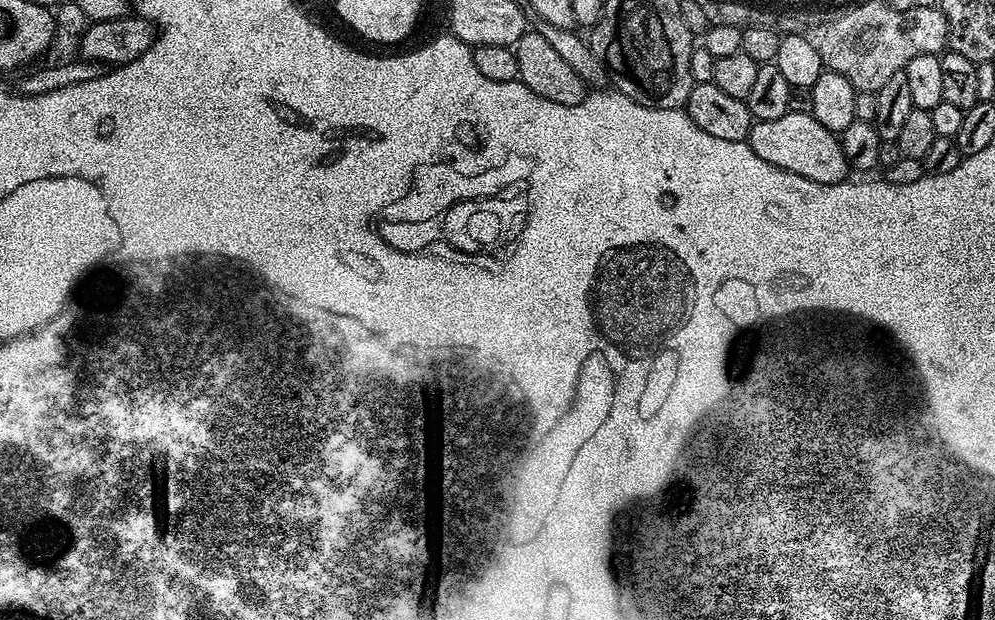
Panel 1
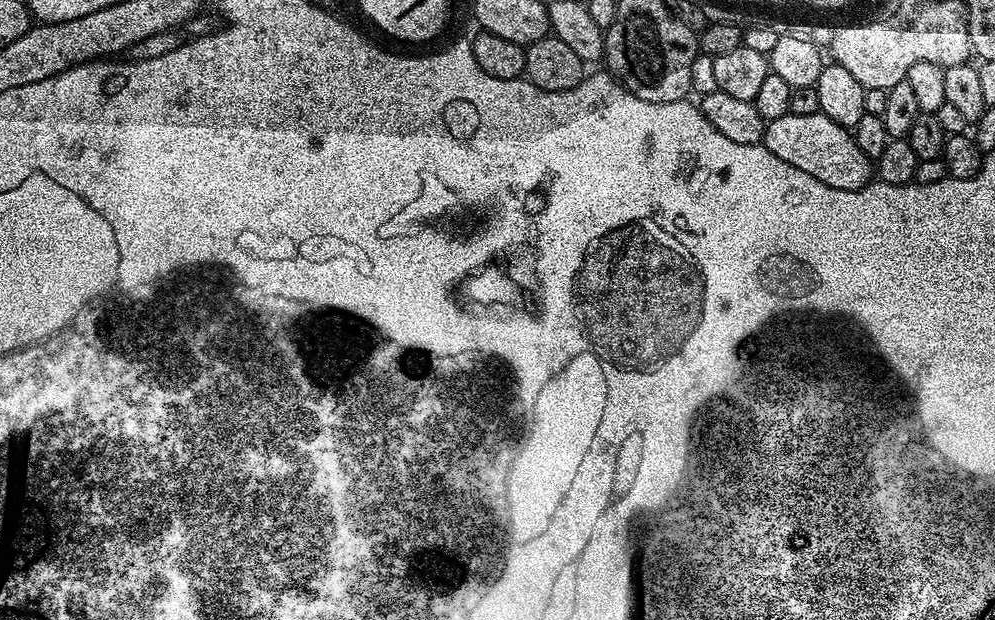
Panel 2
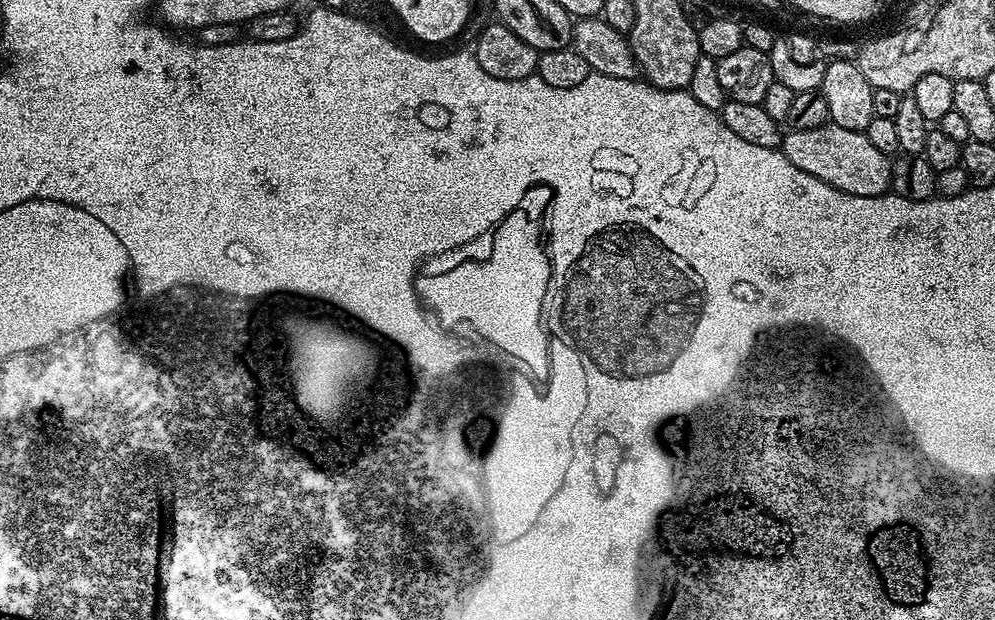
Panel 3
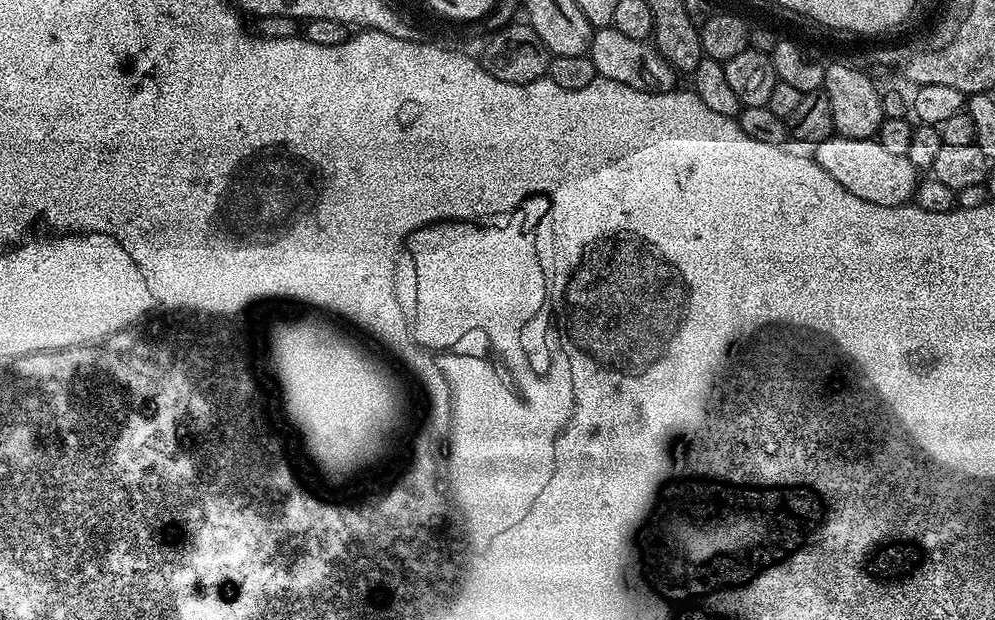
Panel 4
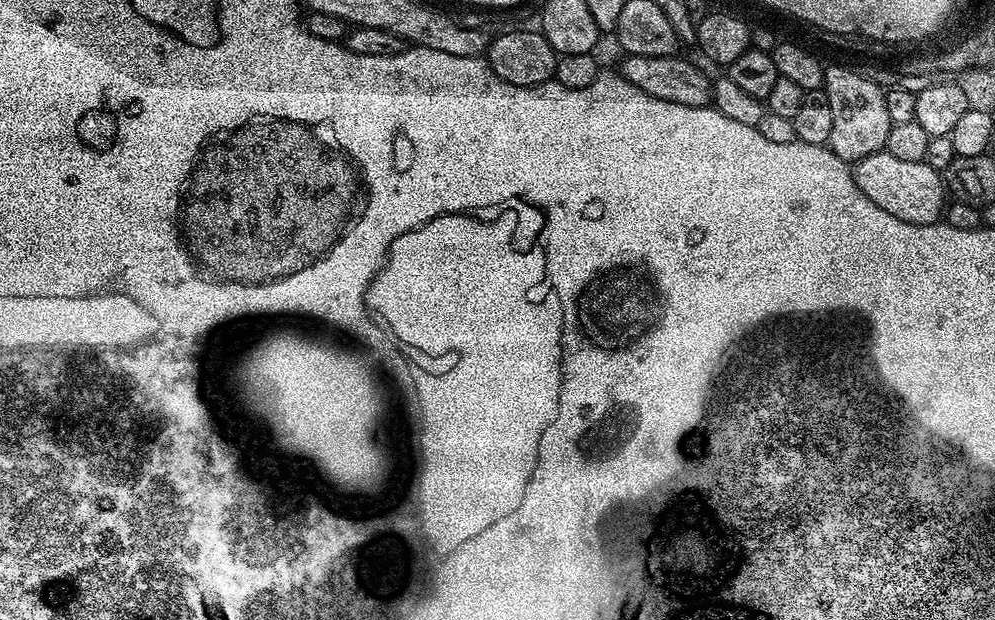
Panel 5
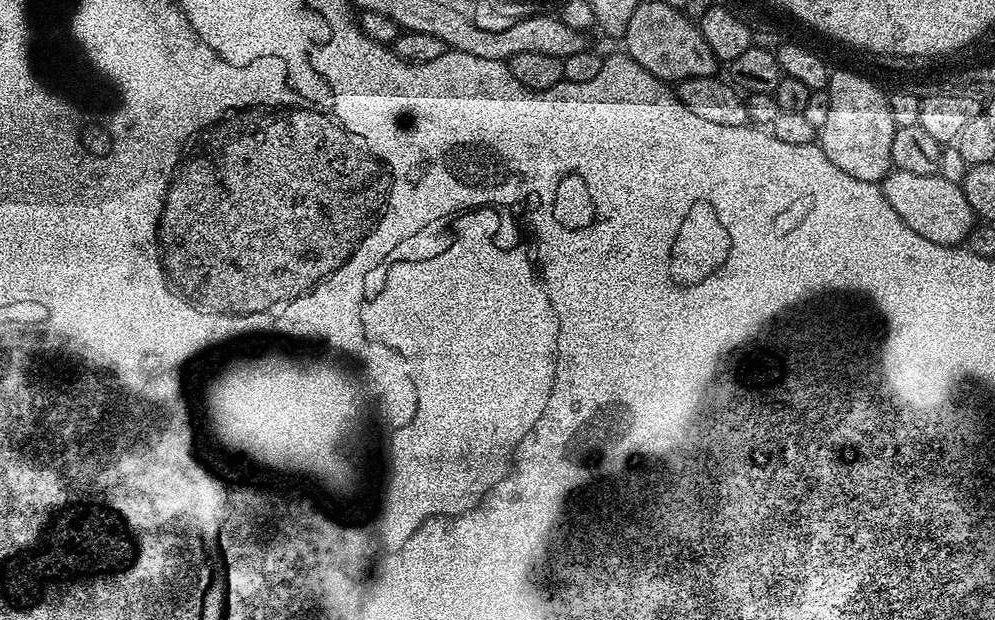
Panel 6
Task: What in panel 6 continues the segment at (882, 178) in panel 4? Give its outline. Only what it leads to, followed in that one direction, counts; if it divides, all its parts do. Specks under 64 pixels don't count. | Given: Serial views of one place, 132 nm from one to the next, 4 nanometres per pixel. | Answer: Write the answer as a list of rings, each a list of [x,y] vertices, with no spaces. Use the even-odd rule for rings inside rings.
[[[893,170],[882,181],[882,195],[888,205],[894,206],[896,219],[901,220],[912,235],[926,238],[929,244],[941,244],[944,249],[963,245],[978,220],[970,202],[966,202],[963,187],[946,182],[939,174],[919,176]]]

